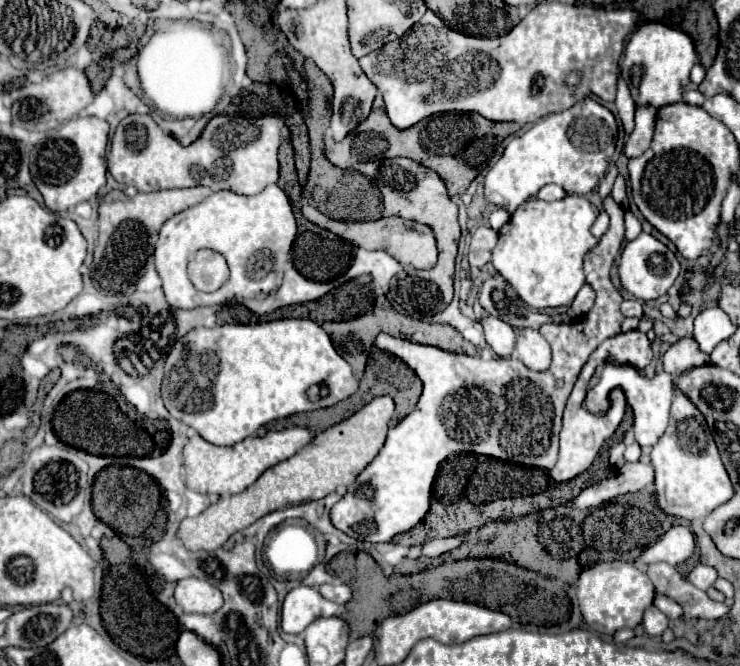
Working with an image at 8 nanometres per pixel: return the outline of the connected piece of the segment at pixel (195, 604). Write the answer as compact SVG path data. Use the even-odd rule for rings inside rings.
M182 578L174 586L174 600L184 612L214 614L222 608L222 594L198 578Z

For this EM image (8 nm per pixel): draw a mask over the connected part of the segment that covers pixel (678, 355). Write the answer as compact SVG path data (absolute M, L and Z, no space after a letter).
M680 338L674 342L662 356L662 366L670 374L680 374L696 364L708 364L710 358L698 348L698 342L694 338Z

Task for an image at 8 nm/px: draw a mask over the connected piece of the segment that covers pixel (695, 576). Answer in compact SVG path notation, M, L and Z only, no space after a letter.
M698 564L690 574L688 574L688 582L692 582L696 588L700 590L708 590L714 580L718 578L718 574L714 572L714 568L710 566L704 566L704 564Z

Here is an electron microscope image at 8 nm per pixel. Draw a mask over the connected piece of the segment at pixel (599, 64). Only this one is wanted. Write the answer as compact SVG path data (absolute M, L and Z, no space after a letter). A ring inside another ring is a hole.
M542 2L538 4L536 8L532 8L522 20L518 26L514 26L506 36L498 36L498 38L474 38L474 36L464 36L464 34L458 34L454 30L450 30L432 10L428 10L422 20L418 20L418 24L414 24L414 28L410 28L410 32L406 32L406 36L366 54L360 58L360 66L364 70L364 74L368 76L368 80L378 88L378 92L384 96L384 104L386 104L386 114L390 118L390 122L398 128L398 130L406 130L414 124L418 124L420 120L432 116L432 114L440 114L440 112L476 112L492 122L508 122L508 120L514 120L518 122L520 126L528 124L528 122L536 122L538 118L546 116L546 114L552 114L552 112L562 112L562 110L568 110L570 106L574 106L576 102L588 98L590 94L602 98L604 102L614 102L616 98L616 80L618 80L618 60L620 60L620 54L622 54L622 46L624 46L624 40L626 36L630 34L630 30L634 28L634 10L604 10L604 8L596 8L592 4L562 4L562 2ZM572 72L578 72L582 76L580 84L576 86L566 86L566 76L572 74Z

